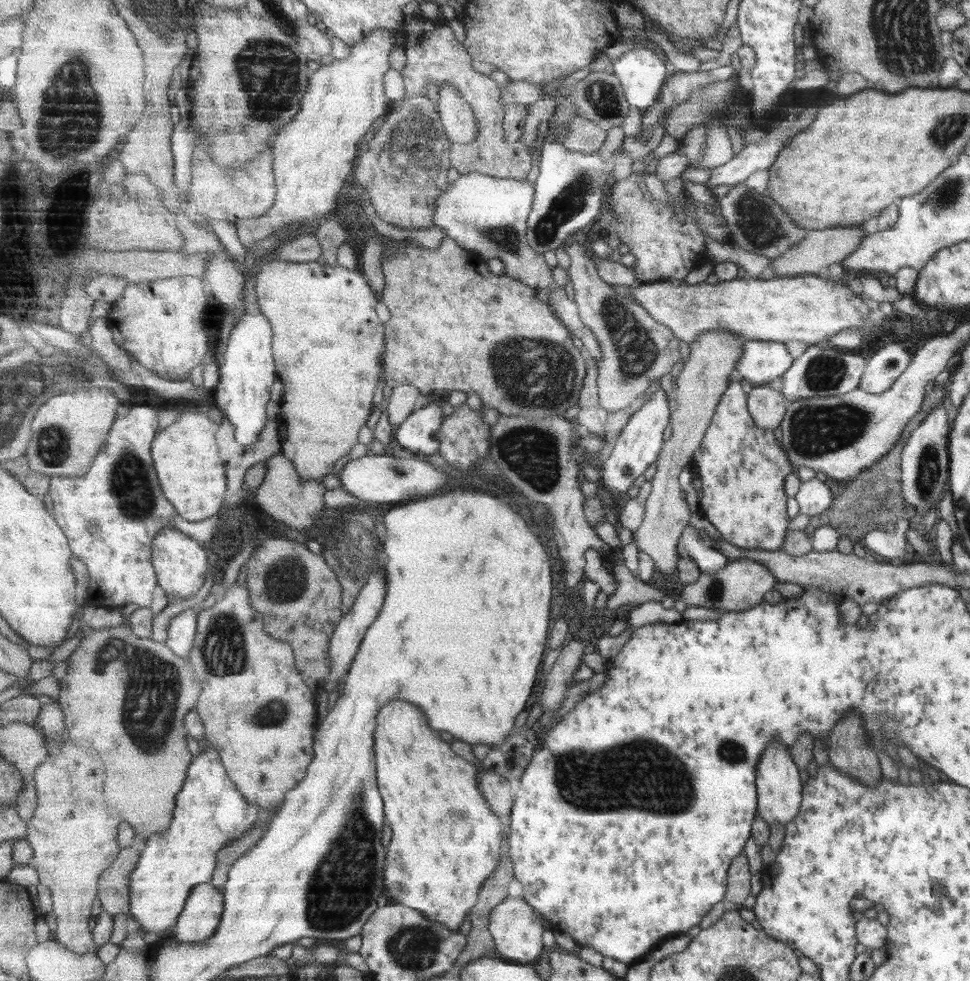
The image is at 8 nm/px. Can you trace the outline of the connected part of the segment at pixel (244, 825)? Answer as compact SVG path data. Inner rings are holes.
M207 747L195 757L188 770L186 784L178 794L174 821L165 833L154 834L146 841L139 864L132 872L131 892L129 900L129 914L133 916L141 928L147 933L165 932L167 928L175 926L187 899L194 888L202 883L213 880L218 865L218 853L230 844L230 840L241 838L260 822L262 809L257 803L252 803L232 781L228 770L222 761L222 756L215 747Z

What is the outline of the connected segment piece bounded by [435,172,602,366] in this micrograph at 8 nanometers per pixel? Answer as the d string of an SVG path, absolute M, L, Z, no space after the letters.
M466 172L438 196L435 226L483 260L502 260L507 275L545 295L554 308L554 313L574 336L583 342L584 352L595 359L599 366L602 359L601 345L593 331L582 321L578 304L567 296L564 287L548 290L555 282L553 267L549 266L543 255L536 253L528 243L527 223L534 205L535 193L535 182L533 185L527 179L497 178L478 172Z

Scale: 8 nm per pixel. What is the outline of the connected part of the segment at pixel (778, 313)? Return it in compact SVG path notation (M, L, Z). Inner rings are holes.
M795 275L793 277L783 277L783 278L773 278L773 279L752 279L751 277L743 277L740 276L737 279L733 279L730 281L718 281L715 284L707 284L704 282L701 283L696 283L696 284L687 284L685 282L681 283L680 285L676 285L675 284L671 284L671 282L669 280L667 281L655 281L652 283L643 283L643 282L639 282L637 283L635 286L633 286L632 288L630 288L630 294L632 295L632 298L637 301L639 304L642 304L644 307L646 307L646 309L648 311L650 311L650 313L653 315L653 318L655 318L655 320L657 320L657 322L661 322L663 323L665 326L671 327L671 330L675 333L675 336L679 339L679 340L683 340L686 343L690 344L690 342L693 342L695 340L698 340L698 337L700 336L700 334L702 334L703 332L706 332L706 330L728 330L731 334L738 334L739 336L743 336L746 338L753 339L753 340L758 340L758 341L771 341L771 342L782 342L783 344L785 344L786 342L789 342L791 340L798 340L799 342L807 342L807 344L814 344L817 341L821 341L823 339L827 339L830 336L833 336L834 334L837 334L840 330L845 330L845 329L859 329L862 332L862 335L864 336L865 333L870 333L869 332L864 332L861 329L862 324L865 322L865 319L867 318L867 315L869 313L868 308L866 307L866 305L860 300L859 295L856 295L855 293L849 291L849 289L847 289L845 283L842 284L835 284L834 282L831 282L830 280L827 280L825 277L821 275Z

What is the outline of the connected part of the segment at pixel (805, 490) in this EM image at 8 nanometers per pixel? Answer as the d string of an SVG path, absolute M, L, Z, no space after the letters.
M815 477L809 481L800 482L798 492L794 497L799 507L798 512L809 517L827 509L832 498L829 488Z

